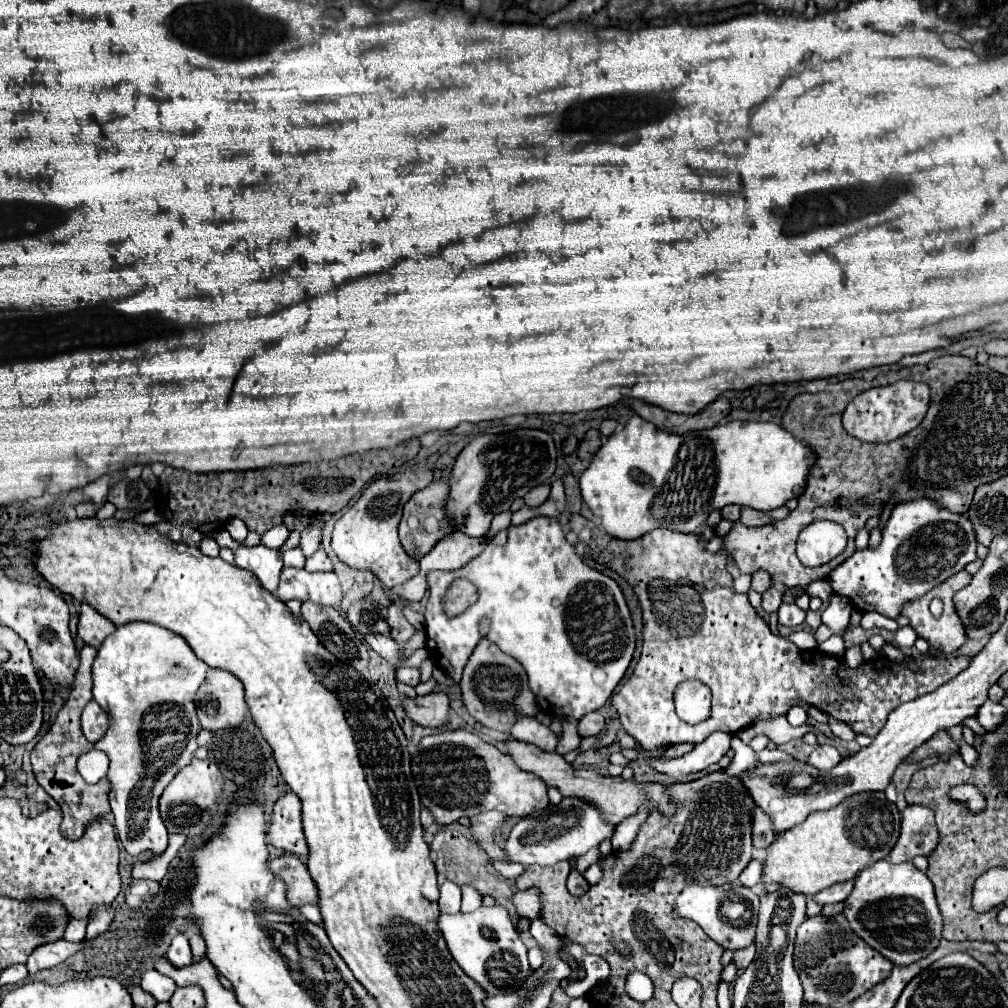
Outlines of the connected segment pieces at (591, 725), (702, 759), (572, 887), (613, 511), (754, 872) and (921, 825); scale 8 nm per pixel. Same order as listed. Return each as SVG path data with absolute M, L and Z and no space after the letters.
M591 712L579 720L579 734L581 736L597 736L607 726L605 716L599 712Z
M717 730L711 736L707 736L707 740L697 744L691 752L687 752L685 756L671 760L671 762L661 762L659 758L655 758L651 766L657 772L663 772L663 774L669 774L669 776L675 776L675 778L689 774L689 772L707 770L709 766L717 764L729 752L733 736L735 736L735 732Z
M576 857L569 859L571 871L567 879L567 888L573 896L582 896L589 890L590 884L575 869L575 860Z
M633 416L627 426L609 436L599 448L589 468L583 472L581 496L589 510L601 518L605 532L615 538L635 540L655 528L669 528L675 532L697 532L713 510L727 504L751 506L755 510L775 510L791 498L799 498L805 490L807 476L815 464L815 450L797 440L775 422L727 422L709 430L695 430L687 434L669 434L655 430L655 426L641 416Z
M751 860L747 868L741 872L739 882L745 886L755 886L757 882L761 882L761 866L763 866L761 860Z
M909 806L903 812L901 836L889 854L889 862L909 862L915 856L929 856L939 844L939 830L931 810Z

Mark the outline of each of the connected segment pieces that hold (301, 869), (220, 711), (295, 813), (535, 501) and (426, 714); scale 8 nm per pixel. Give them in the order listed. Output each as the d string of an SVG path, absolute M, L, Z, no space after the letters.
M279 856L275 860L269 860L269 870L279 880L283 880L291 906L299 908L303 904L317 904L317 886L301 860L297 860L295 856Z
M219 668L209 670L207 680L195 694L195 706L201 726L209 732L237 728L245 722L249 710L239 678Z
M287 792L277 800L273 808L269 836L271 836L271 844L279 850L299 856L309 854L309 846L301 822L301 800L293 792Z
M542 484L532 488L525 496L524 502L529 507L535 507L541 505L550 494L550 485Z
M431 692L417 698L405 698L403 702L407 716L425 728L443 728L449 720L449 700L443 692Z

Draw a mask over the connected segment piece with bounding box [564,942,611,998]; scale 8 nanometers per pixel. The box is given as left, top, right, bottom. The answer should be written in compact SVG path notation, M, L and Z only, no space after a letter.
M567 942L567 951L585 970L585 977L582 980L579 980L578 983L571 983L564 989L568 996L583 997L593 986L607 982L607 978L611 976L611 966L603 958L595 954L586 954L583 946L573 942Z

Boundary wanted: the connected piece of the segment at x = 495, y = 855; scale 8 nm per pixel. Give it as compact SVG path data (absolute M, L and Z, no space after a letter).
M495 810L481 812L471 818L473 826L470 830L473 839L479 842L484 850L487 850L489 858L511 862L505 852L501 852L501 856L499 856L499 846L495 842L495 834L499 832L499 826L503 820L505 820L505 814L499 814Z

